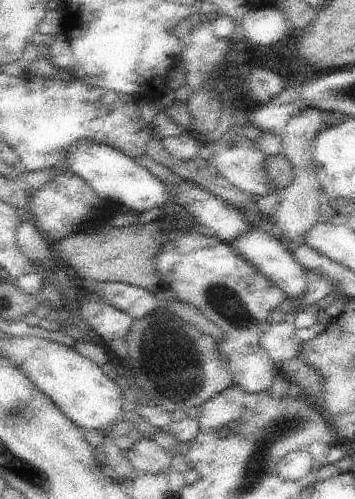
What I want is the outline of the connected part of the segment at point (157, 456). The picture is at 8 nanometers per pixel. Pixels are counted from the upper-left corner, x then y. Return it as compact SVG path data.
M141 438L124 451L124 457L141 473L167 472L171 468L172 455L165 451L153 438Z

